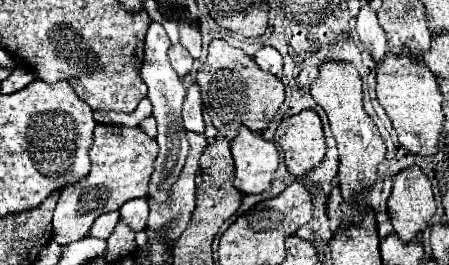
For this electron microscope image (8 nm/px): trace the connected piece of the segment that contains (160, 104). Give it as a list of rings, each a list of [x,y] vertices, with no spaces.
[[[152,21],[148,25],[146,37],[144,37],[144,59],[140,69],[140,77],[148,87],[148,99],[152,101],[152,107],[154,107],[152,115],[158,121],[156,141],[160,145],[160,151],[158,151],[158,157],[154,161],[154,171],[150,175],[148,195],[146,195],[148,201],[152,199],[156,203],[166,203],[170,199],[170,191],[172,191],[174,183],[180,177],[180,171],[184,167],[184,159],[186,159],[186,153],[188,153],[186,129],[182,127],[182,115],[180,115],[182,101],[184,101],[184,95],[186,95],[186,87],[184,87],[182,79],[176,75],[176,71],[170,67],[168,55],[166,55],[168,47],[170,47],[170,39],[168,39],[164,27],[160,23]]]

